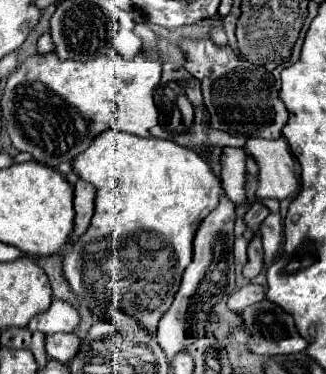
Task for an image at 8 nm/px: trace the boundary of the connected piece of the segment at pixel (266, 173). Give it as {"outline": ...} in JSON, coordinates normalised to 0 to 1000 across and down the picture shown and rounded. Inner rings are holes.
{"outline":[[[868,366],[844,377],[764,372],[758,409],[770,409],[794,441],[794,500],[801,532],[887,532],[923,511],[923,484],[905,468],[905,420]]]}

